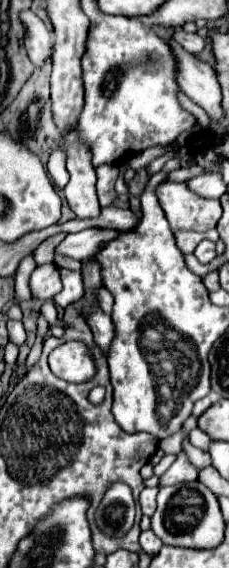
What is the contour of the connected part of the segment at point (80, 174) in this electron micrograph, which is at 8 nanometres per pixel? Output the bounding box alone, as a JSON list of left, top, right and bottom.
[63,136,101,218]

